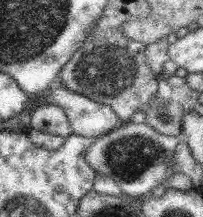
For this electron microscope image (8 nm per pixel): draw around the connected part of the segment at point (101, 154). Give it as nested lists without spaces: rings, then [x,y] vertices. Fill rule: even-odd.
[[[128,120],[114,130],[96,137],[96,140],[85,148],[83,157],[95,173],[112,177],[121,194],[132,198],[163,190],[162,183],[173,175],[170,166],[178,142],[179,137],[158,134],[156,130],[147,126],[146,122],[133,124]]]

